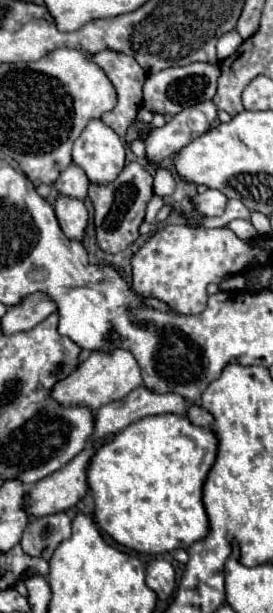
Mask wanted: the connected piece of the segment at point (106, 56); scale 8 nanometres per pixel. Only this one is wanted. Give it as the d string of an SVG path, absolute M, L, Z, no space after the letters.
M115 50L89 54L89 60L103 68L103 72L117 90L115 108L105 112L101 120L109 128L113 128L119 138L125 138L125 132L143 102L143 82L147 78L147 72L137 64L137 60L133 60L133 56Z

